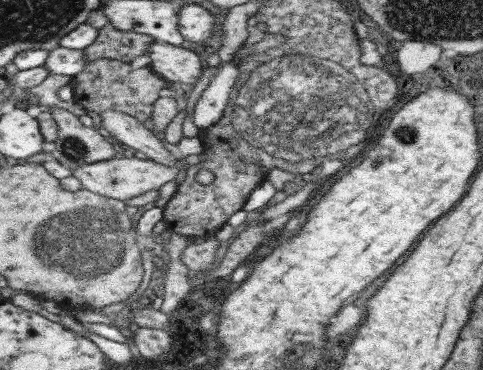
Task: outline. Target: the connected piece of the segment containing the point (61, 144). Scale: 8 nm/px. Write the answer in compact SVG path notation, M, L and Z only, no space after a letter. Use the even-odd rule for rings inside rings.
M57 105L50 107L50 113L59 127L59 136L51 154L63 167L75 170L84 164L114 158L115 147L113 148L112 140L83 126L79 116Z

